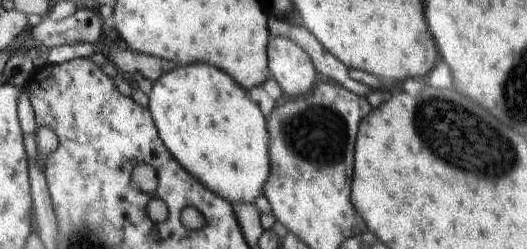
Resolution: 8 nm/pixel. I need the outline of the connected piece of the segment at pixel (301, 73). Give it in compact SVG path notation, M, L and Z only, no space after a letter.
M274 37L268 52L269 71L273 72L285 99L303 97L320 80L311 56L295 41Z

